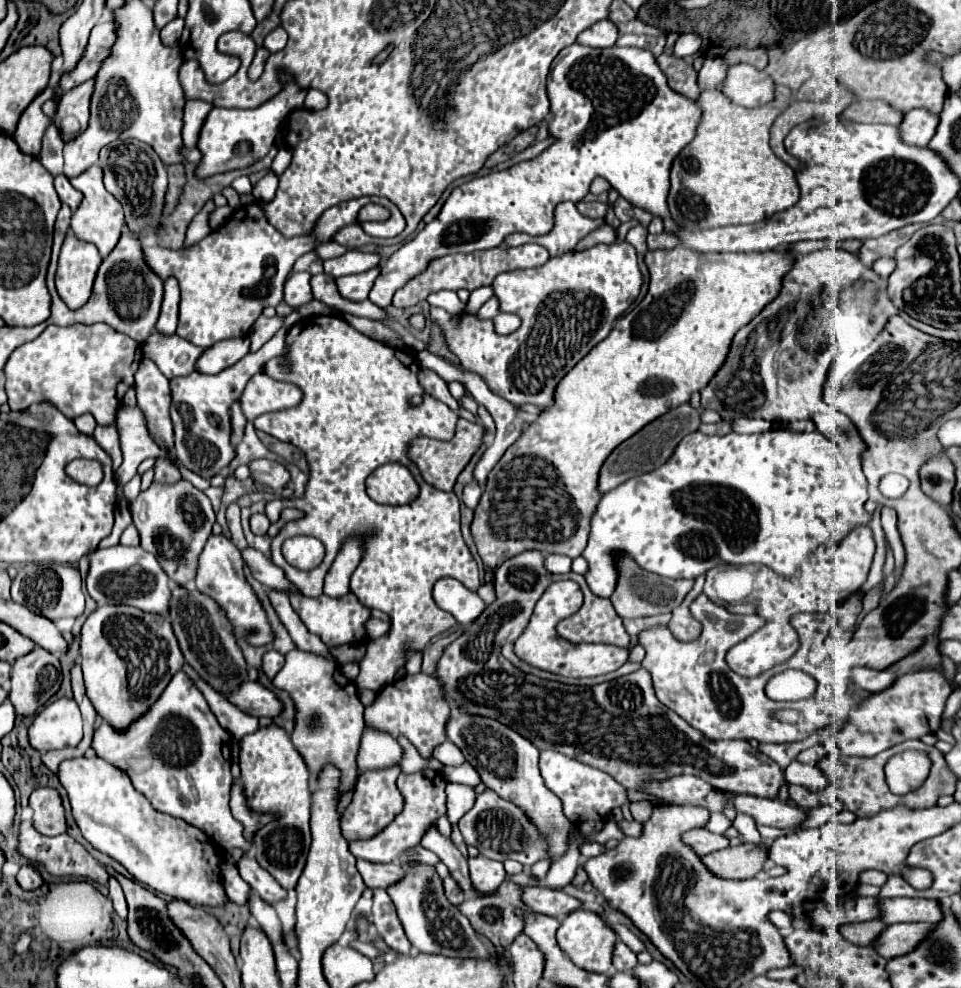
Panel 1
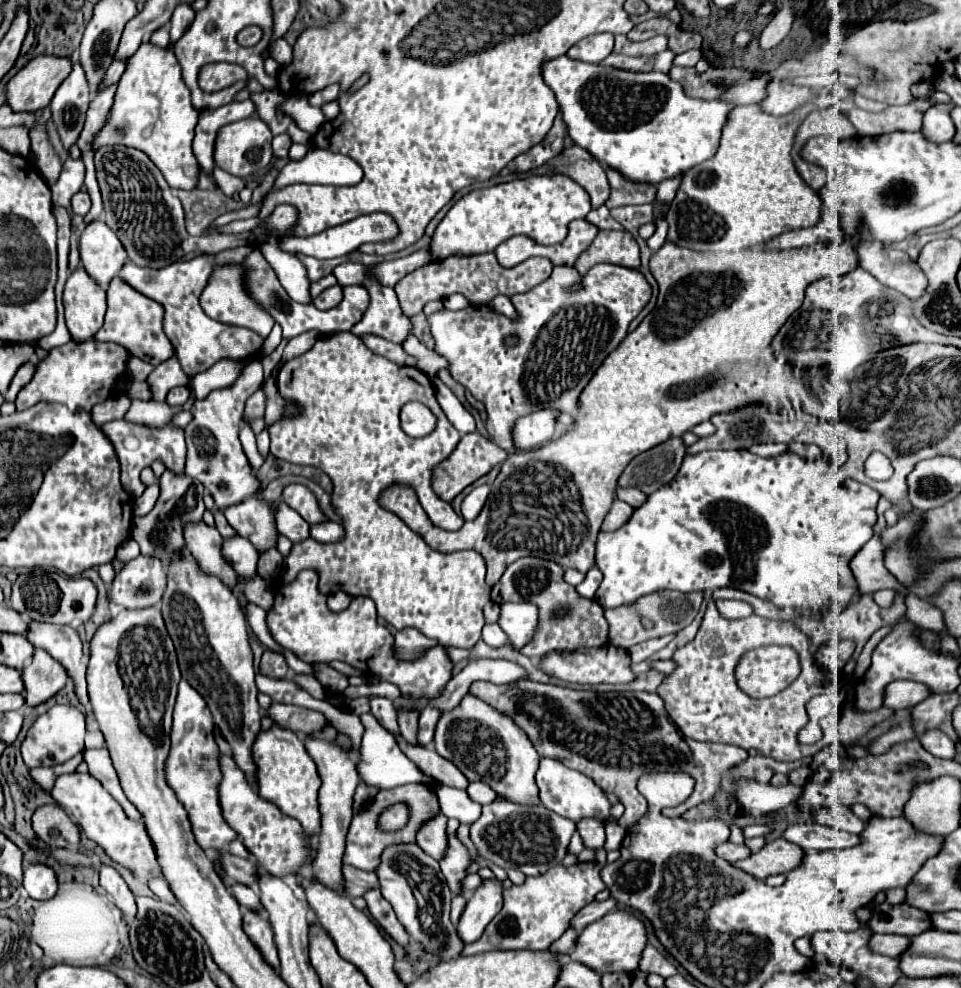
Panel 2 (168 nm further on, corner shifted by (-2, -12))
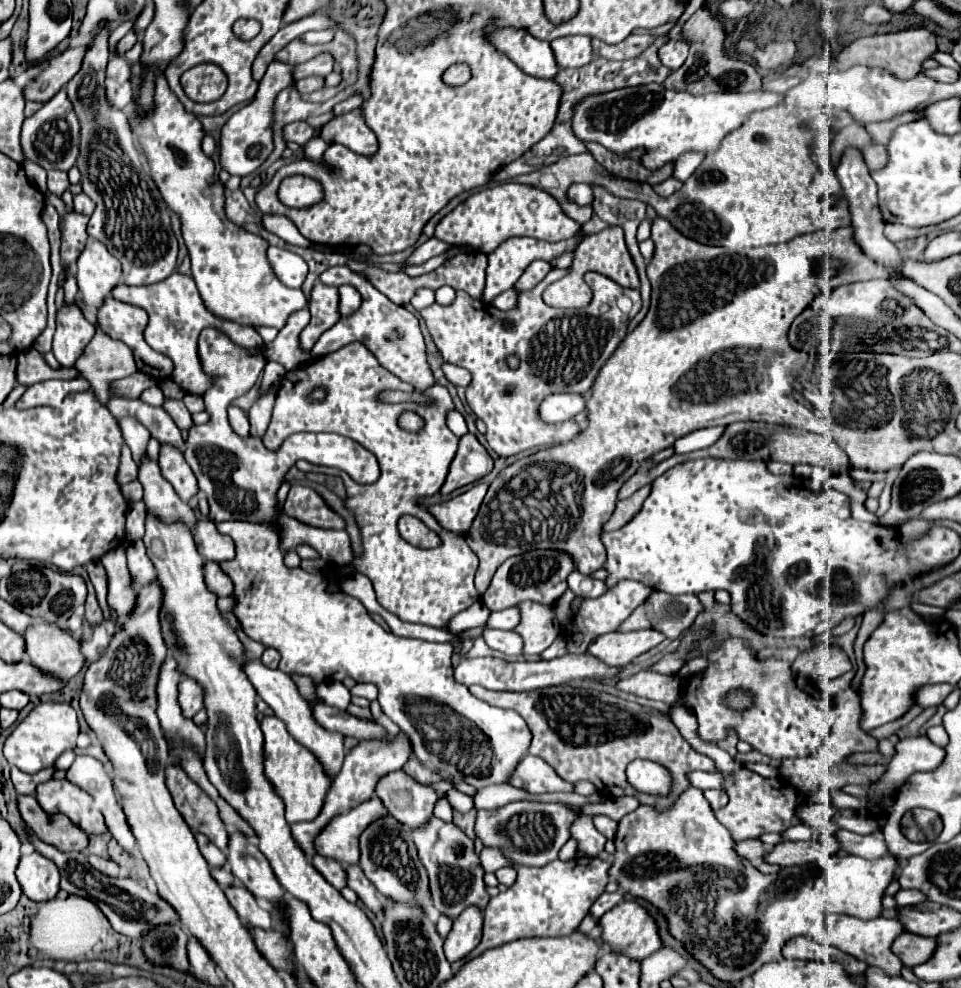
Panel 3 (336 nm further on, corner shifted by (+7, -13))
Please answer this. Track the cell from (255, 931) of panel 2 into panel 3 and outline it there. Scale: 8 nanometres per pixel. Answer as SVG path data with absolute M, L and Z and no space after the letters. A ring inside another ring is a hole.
M240 884L230 886L224 890L224 894L226 894L228 902L232 904L232 908L238 912L238 916L246 928L252 928L252 932L256 928L272 930L270 912L248 890L244 890L244 886L240 886Z

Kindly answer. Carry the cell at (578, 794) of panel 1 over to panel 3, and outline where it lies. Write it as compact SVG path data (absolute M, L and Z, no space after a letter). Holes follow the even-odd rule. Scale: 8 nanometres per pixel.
M526 756L514 770L508 784L522 788L526 792L532 792L532 794L574 792L574 784L564 782L564 778L560 778L556 774L556 770L552 770L552 766L548 766L548 762L544 762L542 758L536 758L536 756Z

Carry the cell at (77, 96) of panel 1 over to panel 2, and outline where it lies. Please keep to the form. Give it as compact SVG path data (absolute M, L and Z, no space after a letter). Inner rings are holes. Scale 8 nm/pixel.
M115 59L113 65L111 65L111 67L107 69L107 73L105 73L105 87L117 83L117 81L121 79L123 71L125 71L125 59Z

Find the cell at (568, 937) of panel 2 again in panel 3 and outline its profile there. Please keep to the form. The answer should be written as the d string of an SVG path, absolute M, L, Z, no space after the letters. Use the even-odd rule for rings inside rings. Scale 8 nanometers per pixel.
M586 916L586 918L580 922L580 926L576 928L576 932L584 934L584 936L588 936L588 938L596 938L596 936L600 934L600 928L598 928L598 922L596 922L592 916Z

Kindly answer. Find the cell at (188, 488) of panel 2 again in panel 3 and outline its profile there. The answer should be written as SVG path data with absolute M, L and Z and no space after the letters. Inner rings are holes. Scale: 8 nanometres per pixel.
M166 444L160 446L158 464L160 464L162 476L174 486L174 490L182 502L188 502L190 498L194 498L198 494L196 476L192 474L190 466L184 462L182 450L178 450L174 446L166 446Z

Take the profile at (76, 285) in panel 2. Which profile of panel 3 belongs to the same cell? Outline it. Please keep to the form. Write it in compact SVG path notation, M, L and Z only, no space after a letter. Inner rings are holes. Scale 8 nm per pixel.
M72 302L72 304L62 304L58 310L56 318L56 334L54 334L54 346L52 352L60 366L74 366L86 344L92 340L96 334L94 326L84 318L82 308Z

